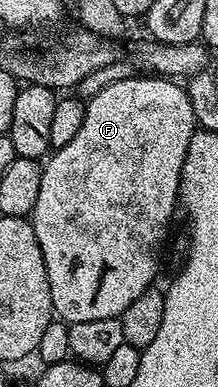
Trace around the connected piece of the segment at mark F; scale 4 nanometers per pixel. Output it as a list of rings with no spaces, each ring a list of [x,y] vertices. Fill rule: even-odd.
[[[124,75],[119,81],[110,81],[95,97],[86,101],[84,124],[72,138],[72,143],[53,150],[42,167],[40,179],[40,195],[36,199],[36,207],[32,214],[36,239],[40,243],[40,251],[44,259],[44,267],[48,271],[48,287],[52,291],[54,312],[67,323],[79,321],[88,323],[88,319],[121,318],[123,311],[138,298],[142,292],[155,284],[154,276],[158,273],[158,256],[162,253],[162,244],[166,241],[166,232],[170,229],[170,220],[174,217],[174,205],[179,204],[178,188],[182,182],[184,155],[188,153],[188,143],[196,132],[196,122],[192,115],[192,103],[188,99],[185,88],[177,80],[157,75],[141,75],[130,77]]]

